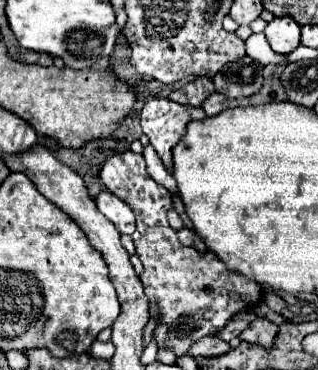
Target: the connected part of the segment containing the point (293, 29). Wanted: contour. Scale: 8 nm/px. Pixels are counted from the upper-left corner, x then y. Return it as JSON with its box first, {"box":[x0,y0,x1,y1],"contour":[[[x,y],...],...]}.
{"box":[265,17,301,53],"contour":[[[275,17],[265,27],[265,37],[275,53],[291,53],[299,47],[301,27],[291,17]]]}

